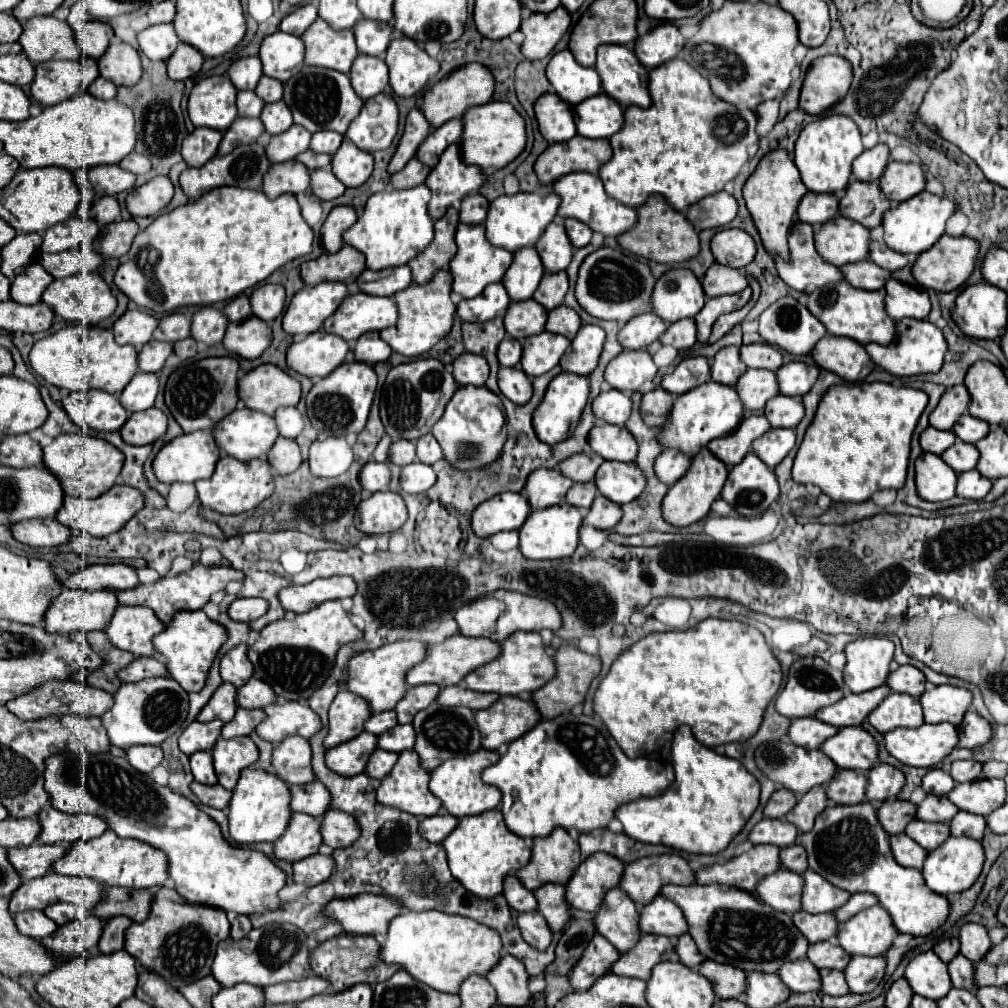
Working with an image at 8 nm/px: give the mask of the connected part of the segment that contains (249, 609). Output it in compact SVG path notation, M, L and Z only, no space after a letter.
M236 598L228 606L228 616L236 622L250 622L260 618L266 610L268 610L268 604L262 598Z

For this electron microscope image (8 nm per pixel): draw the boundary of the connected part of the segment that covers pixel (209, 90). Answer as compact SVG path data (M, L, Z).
M228 76L202 78L190 92L188 116L194 126L206 126L226 132L236 120L238 90Z

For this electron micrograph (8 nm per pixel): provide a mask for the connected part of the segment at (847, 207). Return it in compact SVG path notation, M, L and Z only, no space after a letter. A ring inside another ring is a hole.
M852 182L840 200L840 214L860 222L866 228L882 224L884 212L892 208L892 202L882 196L884 192L876 182Z

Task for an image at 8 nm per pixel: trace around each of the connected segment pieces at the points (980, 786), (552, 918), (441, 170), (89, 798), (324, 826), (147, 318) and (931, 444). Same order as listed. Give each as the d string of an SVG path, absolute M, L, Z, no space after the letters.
M974 780L966 784L954 784L954 788L948 792L948 800L956 804L958 810L986 816L1004 804L1004 780Z
M544 884L534 890L538 900L538 912L546 918L552 932L560 932L568 920L568 904L564 900L562 884Z
M450 144L424 184L432 192L428 212L434 220L438 220L446 214L446 208L458 204L466 196L478 194L486 184L486 174L482 168L464 164L458 144Z
M60 752L56 756L46 758L44 770L44 788L50 796L52 808L68 814L76 812L90 812L100 816L112 832L118 836L136 838L140 842L158 848L168 858L168 874L174 880L176 892L196 904L206 904L212 908L232 910L236 914L262 914L264 910L274 910L280 906L278 890L286 884L286 874L262 852L256 850L242 850L230 846L222 834L218 824L208 818L192 800L170 792L166 786L158 786L146 774L134 770L126 758L114 758L108 752L102 754L88 754L88 752Z
M330 808L322 816L320 834L324 838L324 844L328 844L330 848L344 848L358 840L358 824L346 812Z
M126 310L112 326L118 344L132 344L136 348L152 340L154 330L158 328L158 318L144 310Z
M928 426L922 436L920 436L920 446L924 452L932 452L932 454L942 454L944 450L948 450L952 444L956 442L954 432L944 432L944 430L936 430L932 426Z

